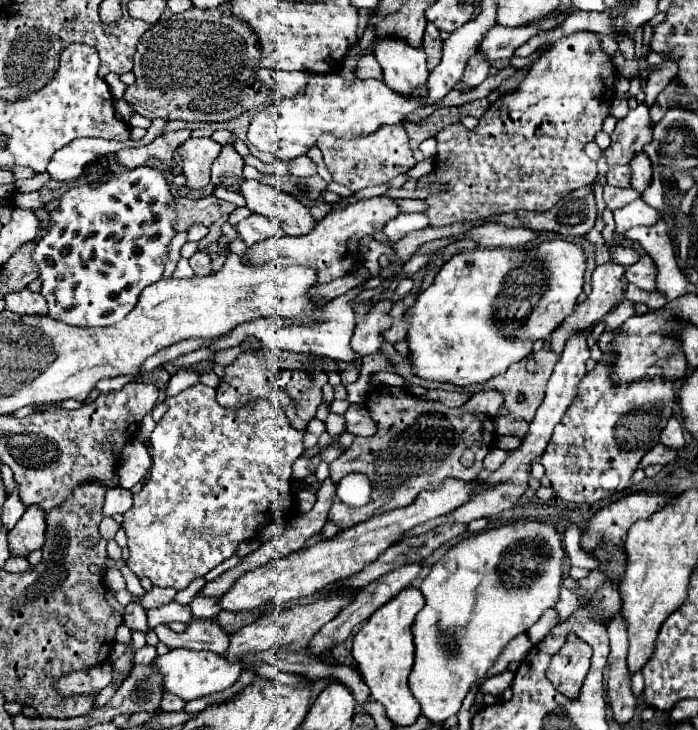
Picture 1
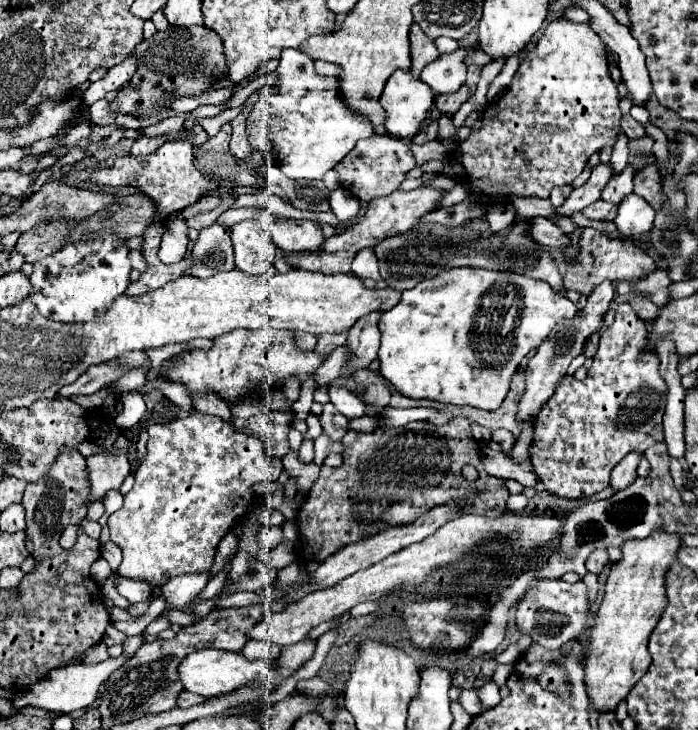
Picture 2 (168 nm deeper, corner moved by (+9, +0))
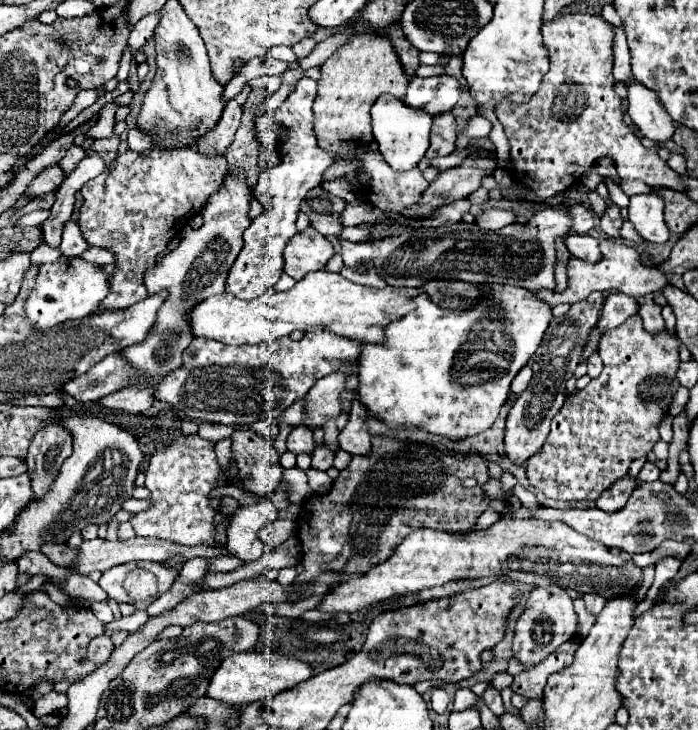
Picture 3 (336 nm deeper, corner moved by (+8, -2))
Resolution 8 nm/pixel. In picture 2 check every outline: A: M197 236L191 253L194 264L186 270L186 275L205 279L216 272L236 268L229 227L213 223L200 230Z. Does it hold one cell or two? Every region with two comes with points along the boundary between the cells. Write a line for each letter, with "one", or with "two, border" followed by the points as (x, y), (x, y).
A: one

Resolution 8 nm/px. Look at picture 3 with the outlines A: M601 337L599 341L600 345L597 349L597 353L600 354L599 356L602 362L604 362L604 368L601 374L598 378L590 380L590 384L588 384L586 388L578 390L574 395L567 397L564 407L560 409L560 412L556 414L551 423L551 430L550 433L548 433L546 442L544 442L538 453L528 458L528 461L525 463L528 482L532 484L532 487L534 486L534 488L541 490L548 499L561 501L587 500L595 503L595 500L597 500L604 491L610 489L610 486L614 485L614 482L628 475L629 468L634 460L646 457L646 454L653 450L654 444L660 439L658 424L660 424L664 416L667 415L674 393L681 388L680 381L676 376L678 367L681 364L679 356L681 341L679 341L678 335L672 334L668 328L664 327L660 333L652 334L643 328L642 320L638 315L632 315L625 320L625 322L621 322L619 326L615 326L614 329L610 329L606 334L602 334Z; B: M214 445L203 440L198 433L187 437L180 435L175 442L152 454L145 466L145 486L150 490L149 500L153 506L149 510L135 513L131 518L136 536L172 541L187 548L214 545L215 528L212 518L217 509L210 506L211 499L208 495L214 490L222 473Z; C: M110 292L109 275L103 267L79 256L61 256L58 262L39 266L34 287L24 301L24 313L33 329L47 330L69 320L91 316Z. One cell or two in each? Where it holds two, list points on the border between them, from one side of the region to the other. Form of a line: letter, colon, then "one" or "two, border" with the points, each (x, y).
A: one
B: one
C: one

